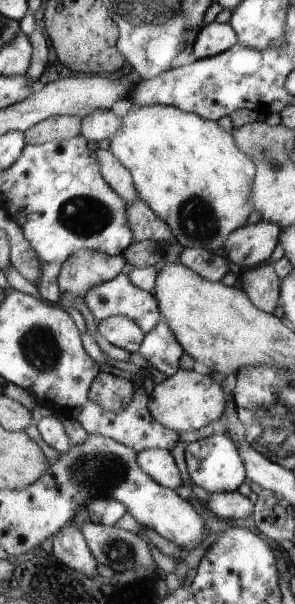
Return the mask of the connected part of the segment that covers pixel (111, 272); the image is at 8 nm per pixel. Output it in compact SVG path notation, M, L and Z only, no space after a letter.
M80 250L79 253L71 255L70 258L64 262L62 273L59 274L58 284L60 294L59 305L64 308L76 307L76 299L84 299L88 291L93 287L99 286L104 282L114 279L121 273L122 268L127 261L122 256L109 256L104 252L90 252Z

